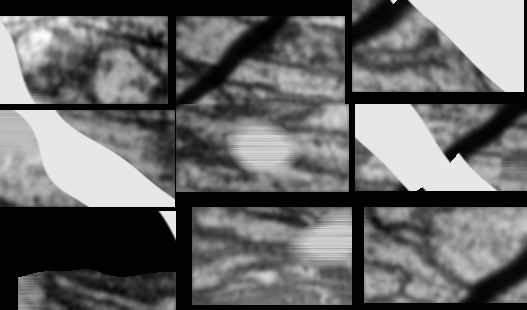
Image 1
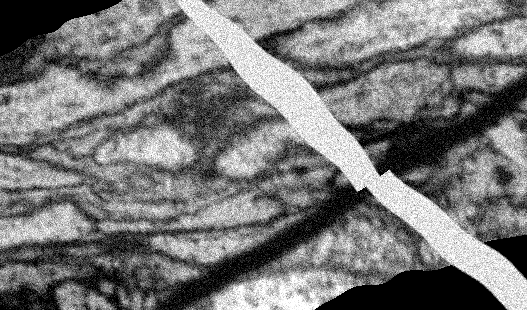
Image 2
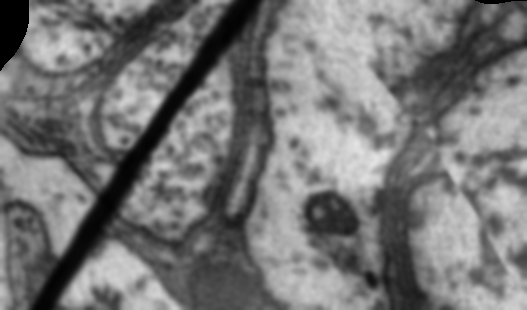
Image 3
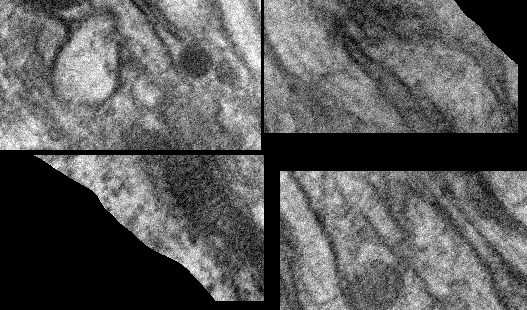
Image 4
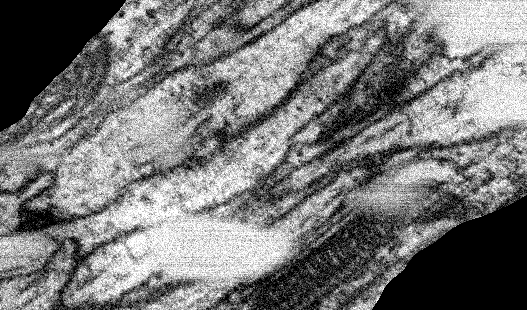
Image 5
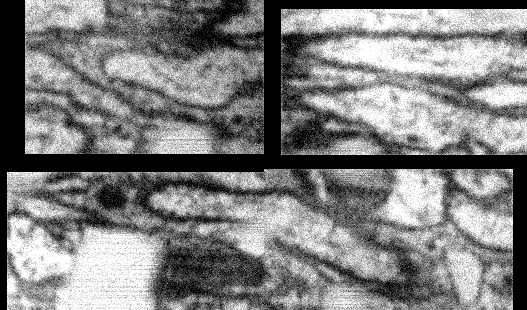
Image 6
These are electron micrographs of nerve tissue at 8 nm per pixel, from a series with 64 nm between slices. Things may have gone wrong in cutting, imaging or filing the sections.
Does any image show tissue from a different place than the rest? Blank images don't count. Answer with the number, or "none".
3

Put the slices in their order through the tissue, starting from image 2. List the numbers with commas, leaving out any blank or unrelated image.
2, 6, 4, 1, 5

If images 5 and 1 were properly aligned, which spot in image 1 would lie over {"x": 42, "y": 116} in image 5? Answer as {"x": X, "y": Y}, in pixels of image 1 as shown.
{"x": 122, "y": 282}

